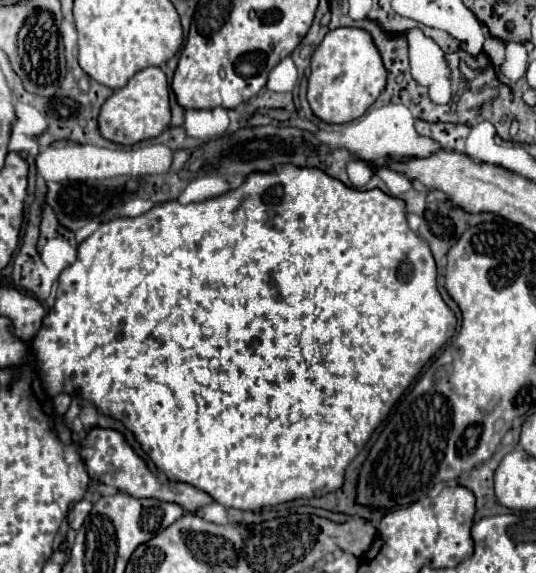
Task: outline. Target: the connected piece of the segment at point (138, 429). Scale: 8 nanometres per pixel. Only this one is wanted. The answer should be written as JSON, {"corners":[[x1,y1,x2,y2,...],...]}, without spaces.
{"corners":[[279,164,271,172,251,172,241,182,241,186,237,186,235,190,231,188,231,190,227,190,225,194,221,194,217,198,209,198,205,202,195,202,195,204,179,204,177,200,171,200,171,202,163,202,163,204,153,206,149,212,145,212,141,216,113,218,113,220,101,224,83,244,79,244,77,260,69,268,65,268,61,272,59,288,57,288,57,302,49,310,49,314,43,318,43,326,41,326,41,330,37,332,37,336,33,340,33,352,35,352,39,376,41,376,45,388,49,390,51,396,55,396,57,392,65,392,65,394,71,394,71,396,79,394,81,398,91,400,101,412,111,414,113,418,121,420,137,436,141,448,155,462,155,466,159,470,163,470,169,478,179,480,179,482,187,482,187,484,207,492,213,500,217,500,219,504,223,504,227,508,255,510,255,508,275,506,275,504,297,500,297,498,313,498,313,496,319,498,319,496,325,496,325,494,341,488,345,468,359,454,359,446,355,444,355,440,361,440,361,450,363,450,369,436,379,426,383,414,387,414,391,410,391,406,407,390,407,386,414,383,421,373,421,368,435,357,435,354,439,352,439,348,449,338,453,338,455,328,457,328,457,318,455,318,453,310,445,304,445,300,441,298,441,294,437,290,437,268,435,268,435,260,431,256,429,244,425,244,425,240,419,238,407,226,407,210,405,210,405,202,401,198,393,198,393,196,381,192,379,188,373,188,373,190,349,188,341,180,331,178,329,174,325,174,319,168,299,168,299,166,293,166,293,164,283,164,283,166]]}

